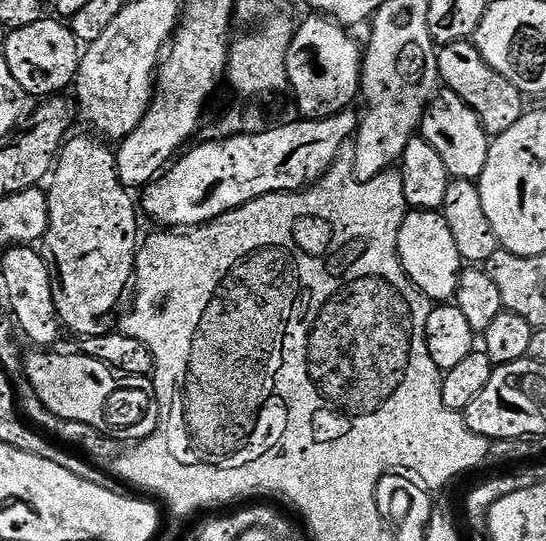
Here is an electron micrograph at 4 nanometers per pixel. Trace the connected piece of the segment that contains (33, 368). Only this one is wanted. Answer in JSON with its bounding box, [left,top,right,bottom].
[23,352,161,444]

